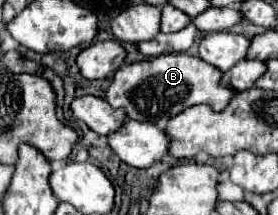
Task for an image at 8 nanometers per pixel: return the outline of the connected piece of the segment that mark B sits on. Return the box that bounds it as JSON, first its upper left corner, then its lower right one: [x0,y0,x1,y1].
[103,53,233,127]

